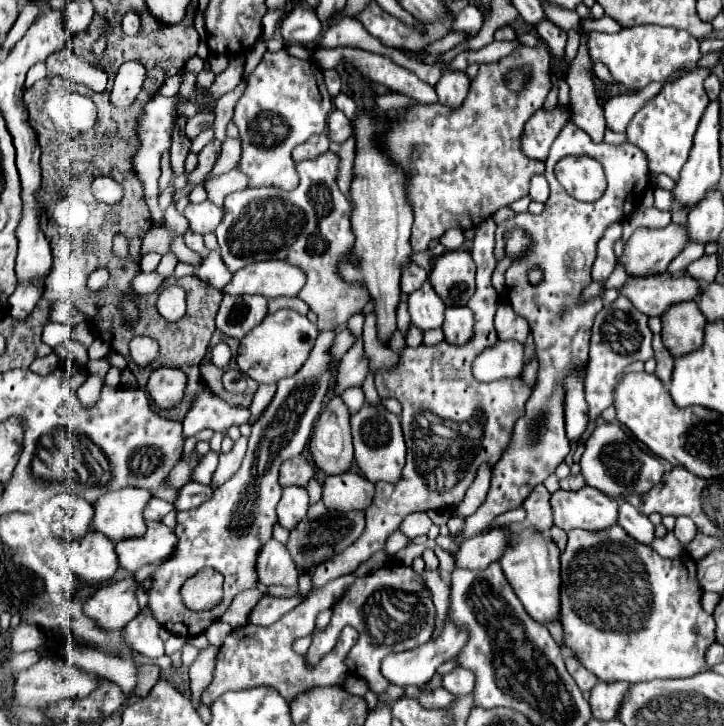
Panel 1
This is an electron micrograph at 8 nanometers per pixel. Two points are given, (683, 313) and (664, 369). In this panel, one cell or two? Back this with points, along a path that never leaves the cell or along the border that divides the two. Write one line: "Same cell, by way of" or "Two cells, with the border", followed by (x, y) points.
Two cells, with the border (661, 334), (664, 346), (670, 351), (670, 354), (672, 354), (672, 356), (675, 359)

